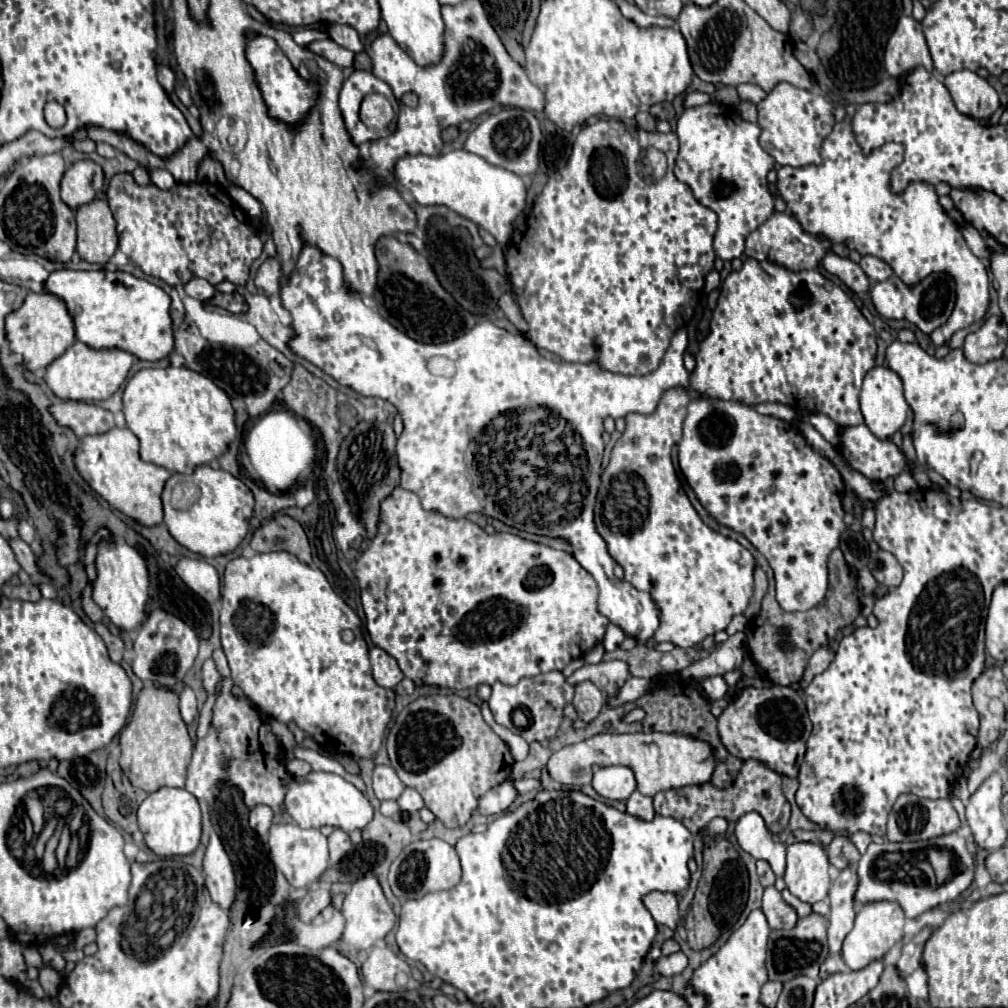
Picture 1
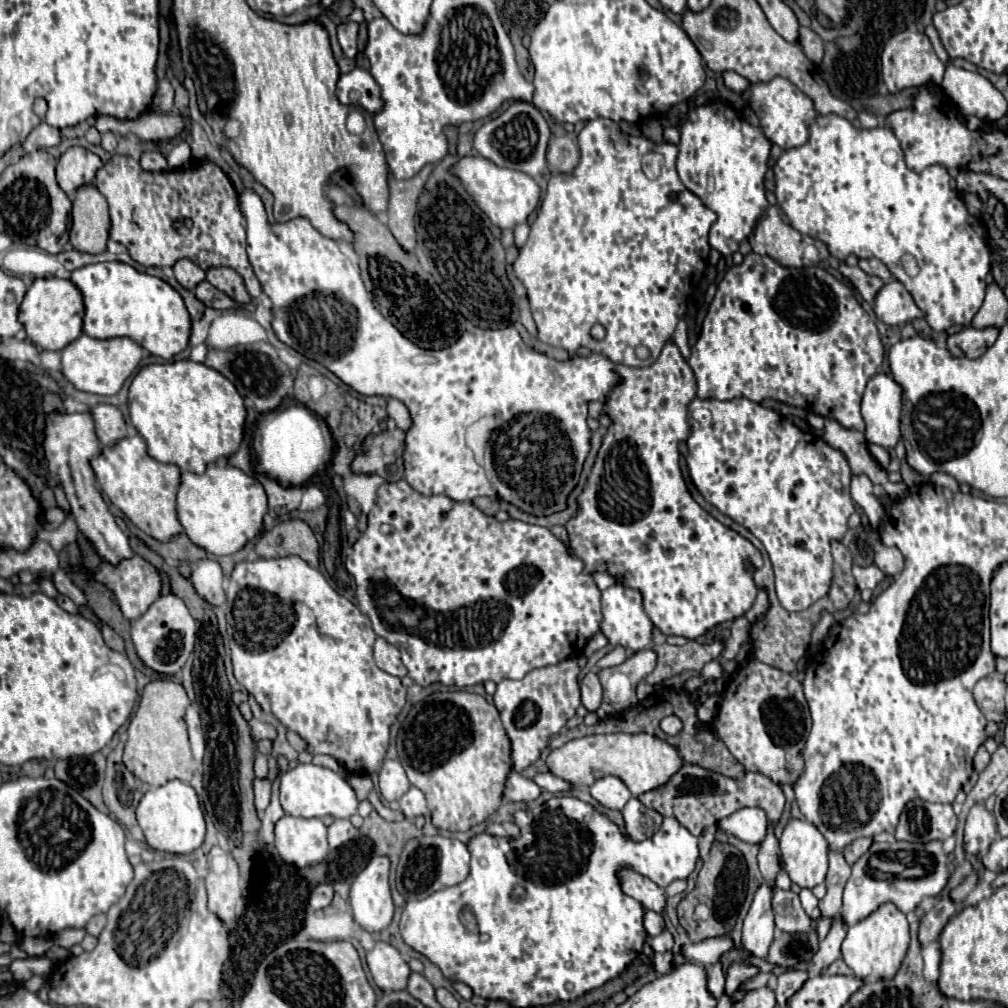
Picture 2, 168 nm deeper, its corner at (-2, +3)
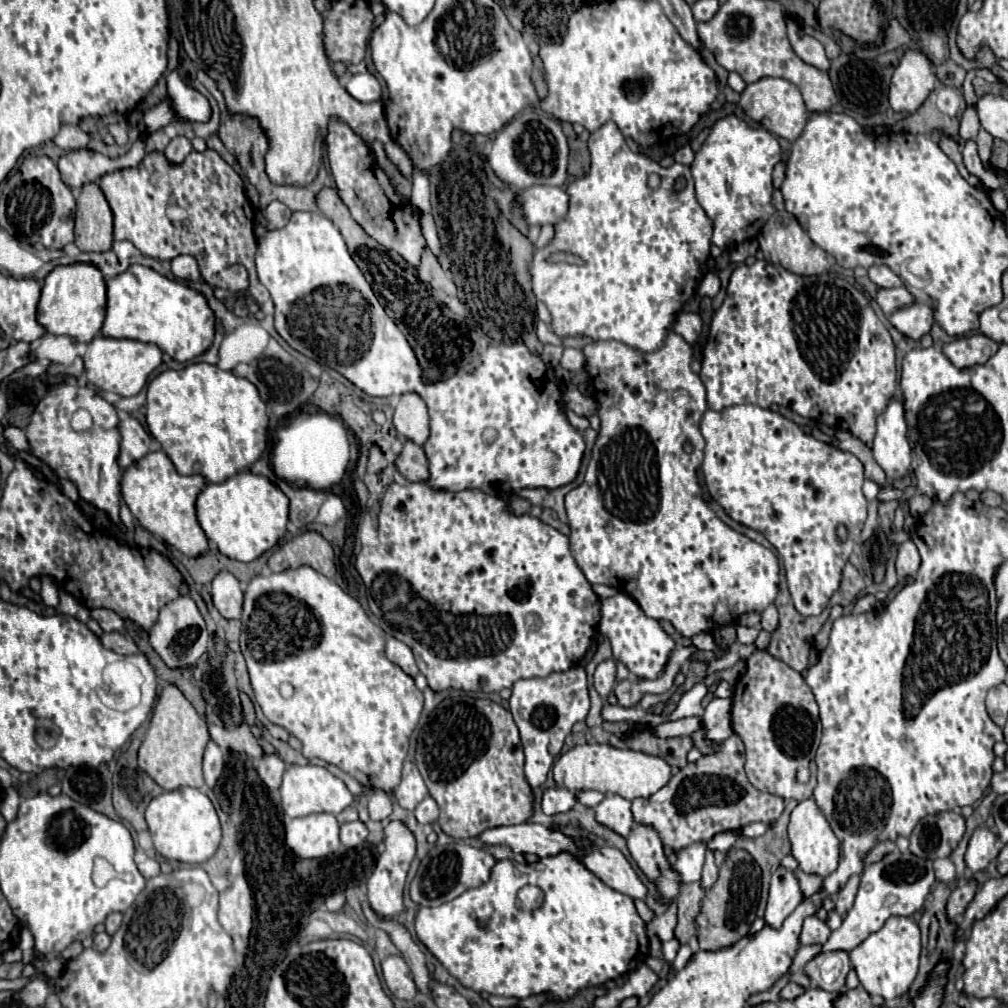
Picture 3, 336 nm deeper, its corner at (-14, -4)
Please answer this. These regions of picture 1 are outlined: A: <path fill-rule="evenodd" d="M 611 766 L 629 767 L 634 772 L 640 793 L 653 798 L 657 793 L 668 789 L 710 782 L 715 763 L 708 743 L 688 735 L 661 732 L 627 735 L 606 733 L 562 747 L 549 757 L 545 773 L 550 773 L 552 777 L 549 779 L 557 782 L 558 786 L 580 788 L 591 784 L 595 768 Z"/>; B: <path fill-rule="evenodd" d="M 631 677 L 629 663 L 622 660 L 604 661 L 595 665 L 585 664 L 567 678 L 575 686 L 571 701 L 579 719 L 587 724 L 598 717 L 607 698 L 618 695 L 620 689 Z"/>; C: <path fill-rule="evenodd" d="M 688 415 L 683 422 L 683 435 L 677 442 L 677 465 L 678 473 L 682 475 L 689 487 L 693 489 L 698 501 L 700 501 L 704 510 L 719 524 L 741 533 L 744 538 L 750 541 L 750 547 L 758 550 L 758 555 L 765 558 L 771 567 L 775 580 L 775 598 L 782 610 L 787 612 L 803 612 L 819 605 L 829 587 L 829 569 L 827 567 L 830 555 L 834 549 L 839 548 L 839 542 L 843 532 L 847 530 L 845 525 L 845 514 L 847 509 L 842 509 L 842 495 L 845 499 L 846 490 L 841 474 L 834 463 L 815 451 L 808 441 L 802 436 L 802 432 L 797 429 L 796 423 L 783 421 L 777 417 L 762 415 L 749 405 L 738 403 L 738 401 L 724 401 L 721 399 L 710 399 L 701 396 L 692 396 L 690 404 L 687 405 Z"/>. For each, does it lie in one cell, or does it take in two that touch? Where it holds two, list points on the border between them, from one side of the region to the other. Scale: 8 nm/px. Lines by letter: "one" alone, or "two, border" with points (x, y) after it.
A: one
B: two, border (575, 686), (579, 682), (590, 680), (607, 697)
C: one

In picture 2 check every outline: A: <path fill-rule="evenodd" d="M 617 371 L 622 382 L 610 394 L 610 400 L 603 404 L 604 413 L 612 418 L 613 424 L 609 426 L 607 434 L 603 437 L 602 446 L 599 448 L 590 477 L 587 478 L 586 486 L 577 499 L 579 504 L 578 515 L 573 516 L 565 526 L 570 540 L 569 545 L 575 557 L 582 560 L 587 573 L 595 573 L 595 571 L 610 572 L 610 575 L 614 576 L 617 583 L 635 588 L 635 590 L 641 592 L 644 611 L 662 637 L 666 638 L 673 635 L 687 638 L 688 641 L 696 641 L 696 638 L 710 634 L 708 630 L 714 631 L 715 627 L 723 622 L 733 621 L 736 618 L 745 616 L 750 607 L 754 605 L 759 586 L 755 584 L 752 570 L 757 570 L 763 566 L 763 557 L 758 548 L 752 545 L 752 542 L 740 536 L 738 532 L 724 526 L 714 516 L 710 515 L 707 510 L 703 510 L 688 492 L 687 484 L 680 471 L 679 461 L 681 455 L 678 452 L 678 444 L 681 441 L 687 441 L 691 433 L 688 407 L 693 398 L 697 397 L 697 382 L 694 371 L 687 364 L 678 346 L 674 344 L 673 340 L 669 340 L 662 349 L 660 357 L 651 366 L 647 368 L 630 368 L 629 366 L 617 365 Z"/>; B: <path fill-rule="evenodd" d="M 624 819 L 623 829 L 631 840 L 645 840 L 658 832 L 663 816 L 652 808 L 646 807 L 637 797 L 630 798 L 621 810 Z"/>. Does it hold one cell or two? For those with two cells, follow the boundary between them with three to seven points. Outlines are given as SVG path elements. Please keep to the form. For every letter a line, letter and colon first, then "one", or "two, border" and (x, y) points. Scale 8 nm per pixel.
A: one
B: one

